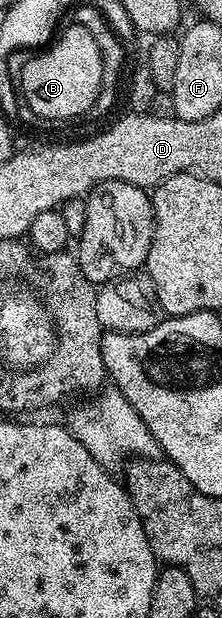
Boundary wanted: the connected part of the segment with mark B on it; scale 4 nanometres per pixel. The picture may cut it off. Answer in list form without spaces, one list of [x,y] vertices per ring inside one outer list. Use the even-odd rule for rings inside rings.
[[[70,22],[68,26],[65,32],[61,31],[44,49],[30,54],[27,65],[22,69],[20,94],[41,121],[88,116],[91,105],[95,105],[101,91],[103,61],[99,57],[95,40],[78,23]]]

